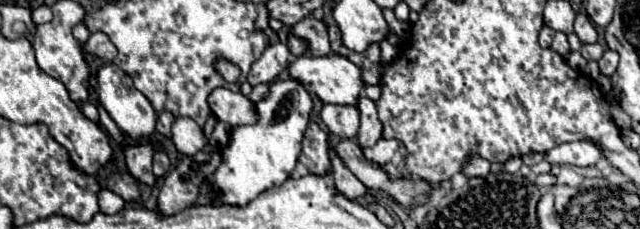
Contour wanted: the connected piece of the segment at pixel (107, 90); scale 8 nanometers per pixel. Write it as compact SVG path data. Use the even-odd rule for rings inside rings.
M102 64L96 72L96 78L98 78L100 104L106 108L106 112L116 122L116 126L134 140L152 136L154 124L156 124L156 112L154 112L152 104L148 102L148 98L134 88L132 78L124 70L120 70L120 66L116 66L116 64Z

